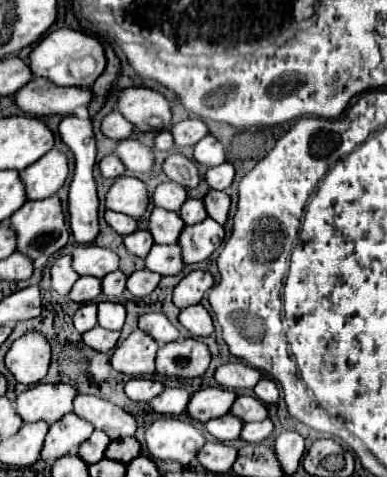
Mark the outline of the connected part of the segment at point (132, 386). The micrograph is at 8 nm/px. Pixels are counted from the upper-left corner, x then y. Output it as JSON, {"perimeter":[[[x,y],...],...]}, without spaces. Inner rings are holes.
{"perimeter":[[[133,377],[125,383],[125,393],[131,401],[151,401],[163,391],[163,385],[153,379],[143,379],[143,377]]]}

